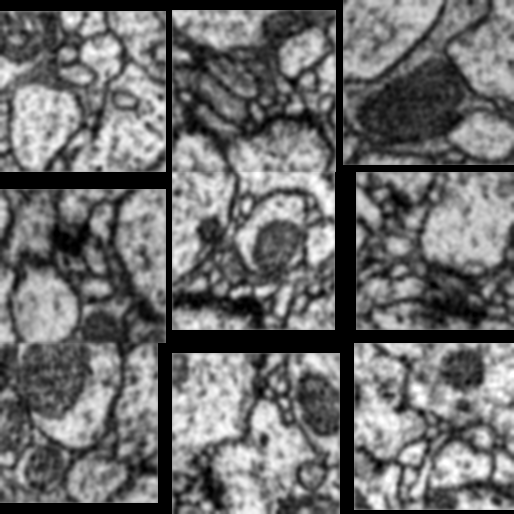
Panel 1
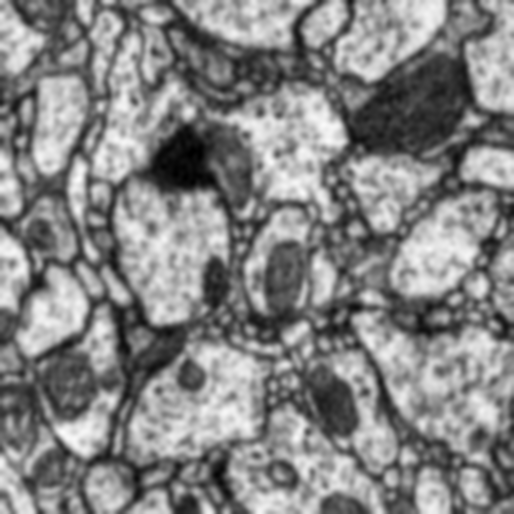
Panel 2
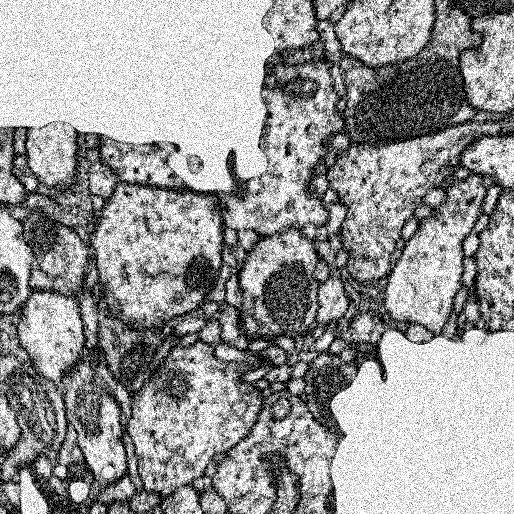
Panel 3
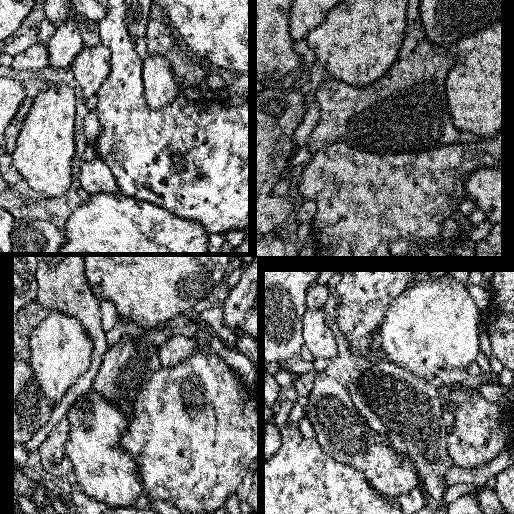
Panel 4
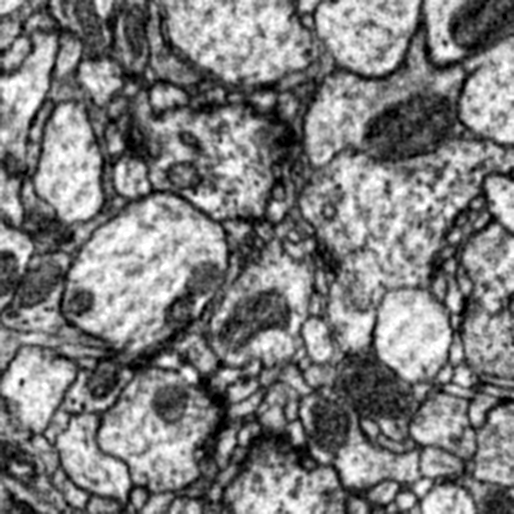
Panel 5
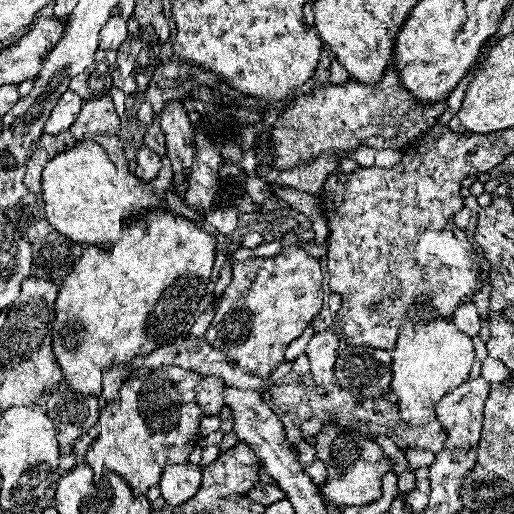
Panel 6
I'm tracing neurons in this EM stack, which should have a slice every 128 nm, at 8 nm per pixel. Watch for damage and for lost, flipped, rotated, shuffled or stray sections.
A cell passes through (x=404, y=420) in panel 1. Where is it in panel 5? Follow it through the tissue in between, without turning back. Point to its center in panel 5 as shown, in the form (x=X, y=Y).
(x=334, y=436)

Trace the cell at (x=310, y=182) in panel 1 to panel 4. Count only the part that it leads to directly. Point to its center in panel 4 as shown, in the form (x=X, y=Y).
(x=239, y=159)

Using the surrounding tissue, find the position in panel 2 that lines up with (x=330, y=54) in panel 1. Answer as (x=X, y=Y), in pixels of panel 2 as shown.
(x=347, y=37)

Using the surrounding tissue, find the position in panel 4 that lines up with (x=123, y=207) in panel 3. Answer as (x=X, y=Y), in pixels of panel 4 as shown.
(x=106, y=207)

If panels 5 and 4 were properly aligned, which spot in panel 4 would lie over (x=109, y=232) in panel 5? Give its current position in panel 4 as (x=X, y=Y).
(x=86, y=219)

